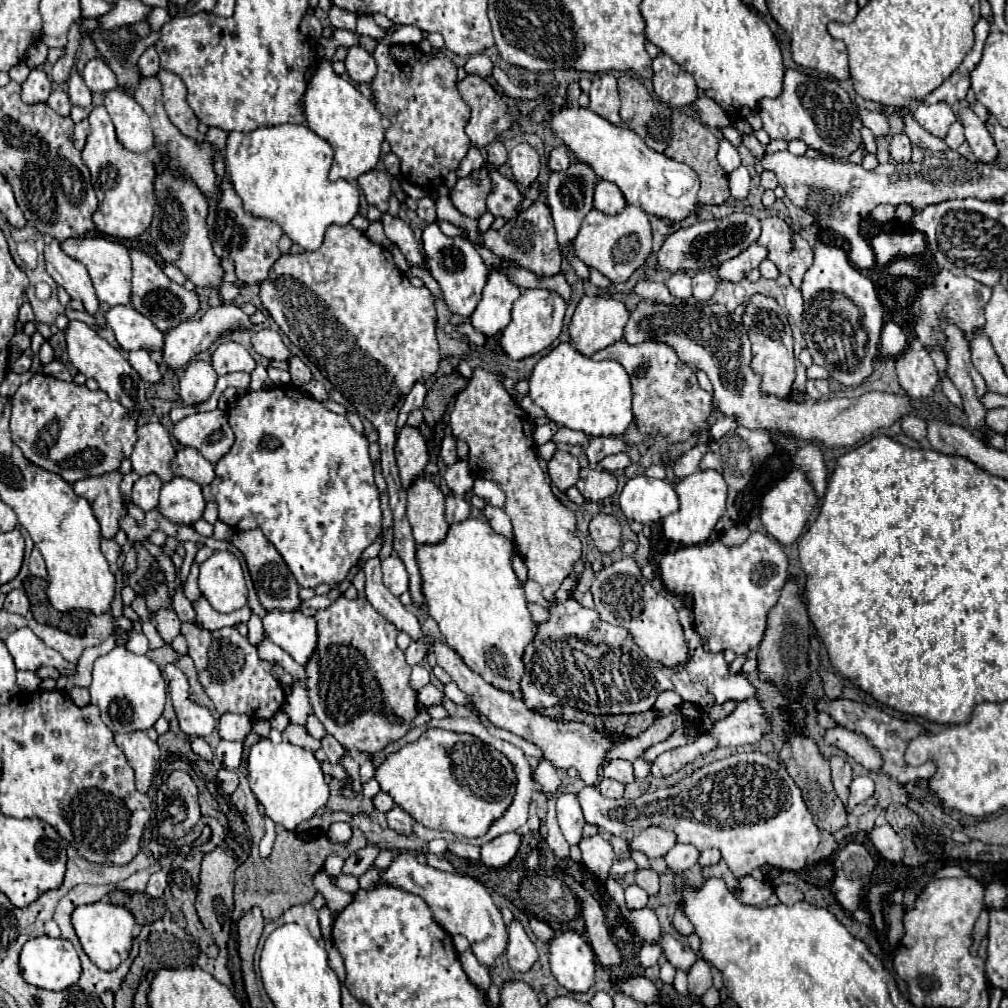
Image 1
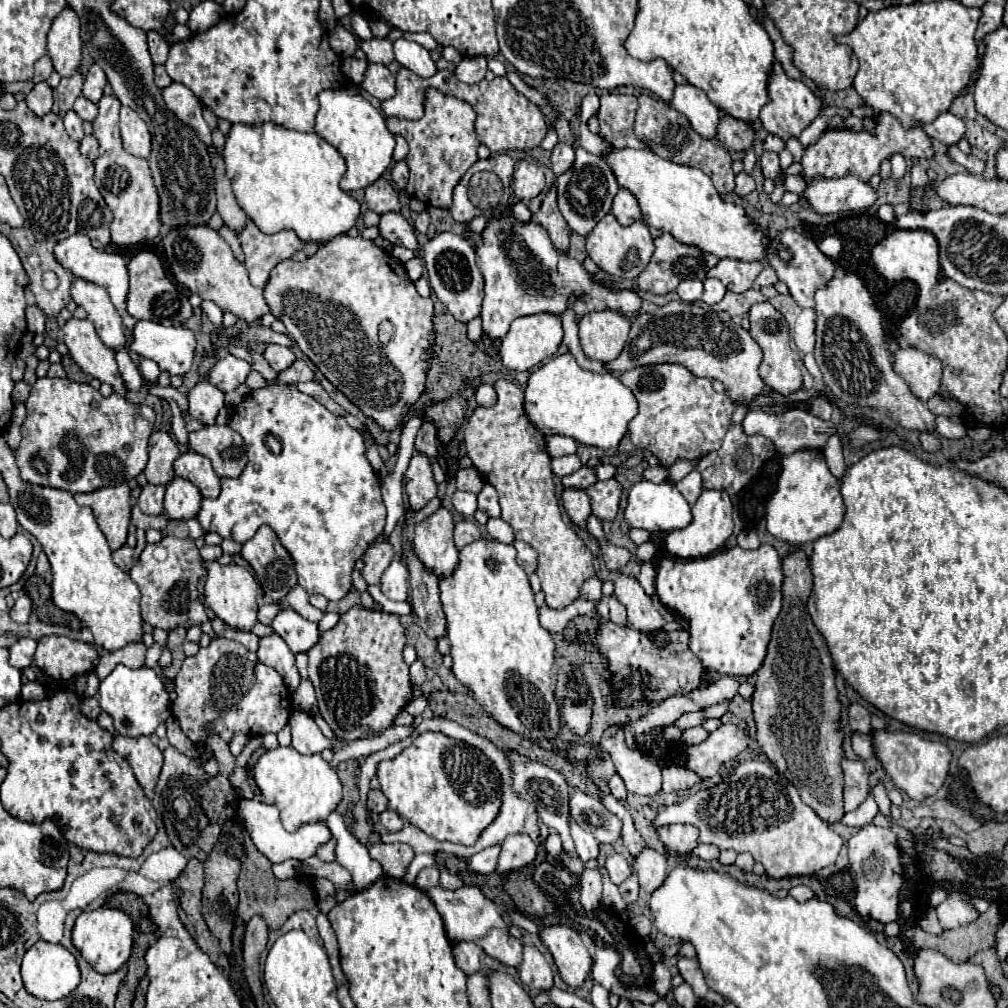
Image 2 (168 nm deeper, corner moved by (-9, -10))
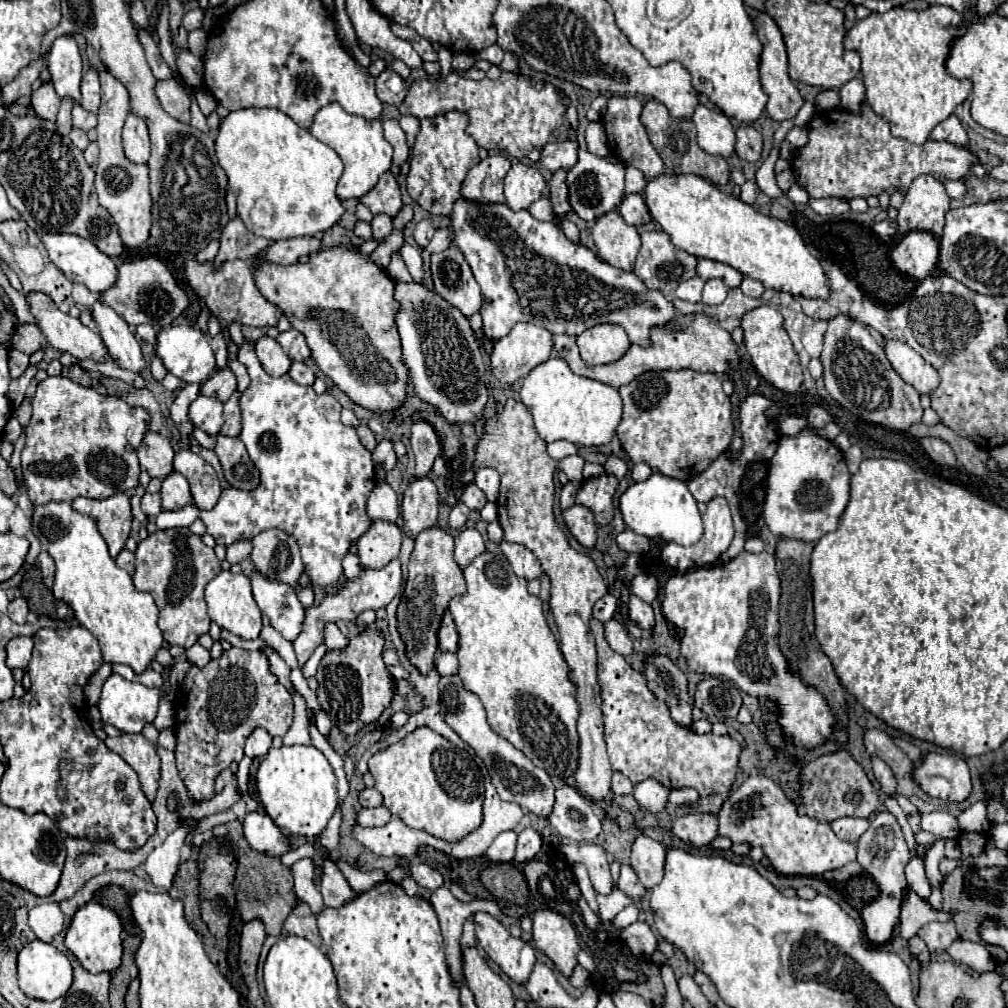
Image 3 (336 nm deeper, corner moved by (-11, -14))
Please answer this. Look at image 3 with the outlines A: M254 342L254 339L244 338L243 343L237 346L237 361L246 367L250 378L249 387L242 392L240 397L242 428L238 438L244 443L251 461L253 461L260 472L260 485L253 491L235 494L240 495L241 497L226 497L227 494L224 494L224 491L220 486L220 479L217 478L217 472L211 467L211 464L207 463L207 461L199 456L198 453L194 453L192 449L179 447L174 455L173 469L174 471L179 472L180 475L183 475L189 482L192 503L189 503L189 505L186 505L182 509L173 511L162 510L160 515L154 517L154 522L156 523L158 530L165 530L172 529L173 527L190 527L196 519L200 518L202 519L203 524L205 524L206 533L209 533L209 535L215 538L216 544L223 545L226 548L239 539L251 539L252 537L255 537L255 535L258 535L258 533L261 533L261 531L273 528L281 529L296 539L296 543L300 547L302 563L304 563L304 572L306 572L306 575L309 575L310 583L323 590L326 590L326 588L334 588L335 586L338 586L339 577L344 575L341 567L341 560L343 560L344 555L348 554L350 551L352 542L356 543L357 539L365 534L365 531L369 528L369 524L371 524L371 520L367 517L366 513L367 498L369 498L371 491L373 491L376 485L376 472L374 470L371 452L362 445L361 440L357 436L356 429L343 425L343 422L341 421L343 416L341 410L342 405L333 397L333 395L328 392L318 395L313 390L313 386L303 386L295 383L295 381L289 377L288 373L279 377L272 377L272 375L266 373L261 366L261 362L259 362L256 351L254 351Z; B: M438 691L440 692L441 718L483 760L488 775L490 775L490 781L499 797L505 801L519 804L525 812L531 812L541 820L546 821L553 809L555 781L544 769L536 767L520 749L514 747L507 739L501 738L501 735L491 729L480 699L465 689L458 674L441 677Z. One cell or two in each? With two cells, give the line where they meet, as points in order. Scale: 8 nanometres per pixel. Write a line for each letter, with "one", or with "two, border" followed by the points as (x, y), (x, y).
A: two, border (223, 494), (207, 510), (197, 507), (192, 503)
B: one

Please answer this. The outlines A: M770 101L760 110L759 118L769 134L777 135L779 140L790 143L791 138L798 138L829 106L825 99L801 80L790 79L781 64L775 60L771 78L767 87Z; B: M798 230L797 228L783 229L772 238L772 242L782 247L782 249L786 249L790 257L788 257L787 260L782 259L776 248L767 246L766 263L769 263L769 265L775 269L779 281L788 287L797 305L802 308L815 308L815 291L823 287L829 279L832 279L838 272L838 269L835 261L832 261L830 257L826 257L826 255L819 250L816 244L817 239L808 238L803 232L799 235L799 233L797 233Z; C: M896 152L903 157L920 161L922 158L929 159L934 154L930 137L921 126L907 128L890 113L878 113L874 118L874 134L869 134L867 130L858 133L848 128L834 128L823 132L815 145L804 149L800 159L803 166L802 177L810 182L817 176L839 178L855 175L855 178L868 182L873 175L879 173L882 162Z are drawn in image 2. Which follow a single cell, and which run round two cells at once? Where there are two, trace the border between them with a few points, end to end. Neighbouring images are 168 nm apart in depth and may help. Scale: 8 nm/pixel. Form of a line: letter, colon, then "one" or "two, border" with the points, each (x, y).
A: one
B: one
C: one

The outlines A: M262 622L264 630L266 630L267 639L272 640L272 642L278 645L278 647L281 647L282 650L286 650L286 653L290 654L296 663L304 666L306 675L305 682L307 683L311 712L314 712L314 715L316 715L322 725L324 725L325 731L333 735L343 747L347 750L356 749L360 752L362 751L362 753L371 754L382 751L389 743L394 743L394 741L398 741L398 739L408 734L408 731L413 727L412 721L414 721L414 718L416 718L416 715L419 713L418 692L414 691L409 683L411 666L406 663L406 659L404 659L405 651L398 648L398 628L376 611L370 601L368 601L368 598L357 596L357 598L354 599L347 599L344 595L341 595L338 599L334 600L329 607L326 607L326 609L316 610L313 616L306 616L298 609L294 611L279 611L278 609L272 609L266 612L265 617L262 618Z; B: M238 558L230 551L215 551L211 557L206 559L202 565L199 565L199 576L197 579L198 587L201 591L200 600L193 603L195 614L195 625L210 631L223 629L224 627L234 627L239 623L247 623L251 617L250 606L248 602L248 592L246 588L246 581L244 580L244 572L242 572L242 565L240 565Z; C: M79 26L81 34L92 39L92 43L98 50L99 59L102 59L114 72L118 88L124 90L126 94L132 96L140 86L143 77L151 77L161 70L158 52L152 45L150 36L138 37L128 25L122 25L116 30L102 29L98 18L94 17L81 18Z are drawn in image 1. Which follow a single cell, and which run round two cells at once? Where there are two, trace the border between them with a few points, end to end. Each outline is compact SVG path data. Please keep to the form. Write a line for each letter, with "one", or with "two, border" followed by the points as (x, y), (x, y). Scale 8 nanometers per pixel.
A: two, border (313, 615), (316, 623), (317, 640), (307, 658), (305, 666)
B: two, border (201, 597), (216, 610), (225, 613), (246, 605)
C: two, border (151, 45), (141, 53), (137, 60), (137, 66), (142, 77)

